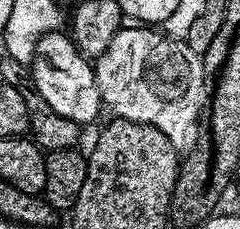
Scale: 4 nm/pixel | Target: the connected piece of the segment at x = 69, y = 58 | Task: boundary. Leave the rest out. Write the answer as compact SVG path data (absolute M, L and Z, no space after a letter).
M66 32L47 33L37 39L29 68L33 83L54 113L65 115L65 119L73 119L80 127L87 127L90 121L98 119L99 109L104 108L104 103L95 82L94 64L79 52Z

